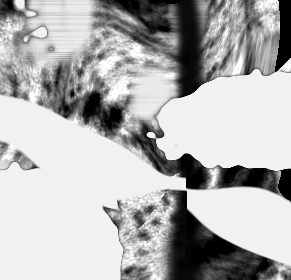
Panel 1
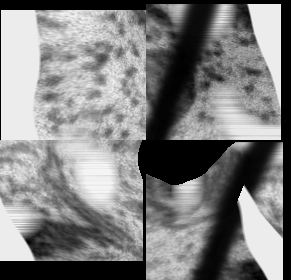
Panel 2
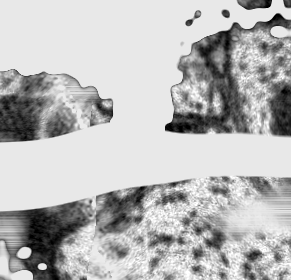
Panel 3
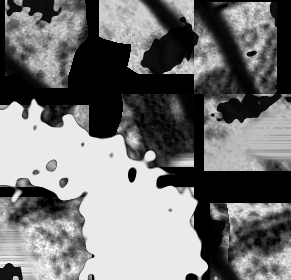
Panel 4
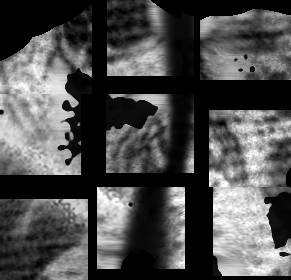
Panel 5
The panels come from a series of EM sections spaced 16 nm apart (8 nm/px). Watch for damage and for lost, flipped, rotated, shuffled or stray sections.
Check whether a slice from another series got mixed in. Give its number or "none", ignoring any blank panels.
none

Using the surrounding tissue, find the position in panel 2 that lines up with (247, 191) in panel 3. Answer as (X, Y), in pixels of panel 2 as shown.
(128, 14)

